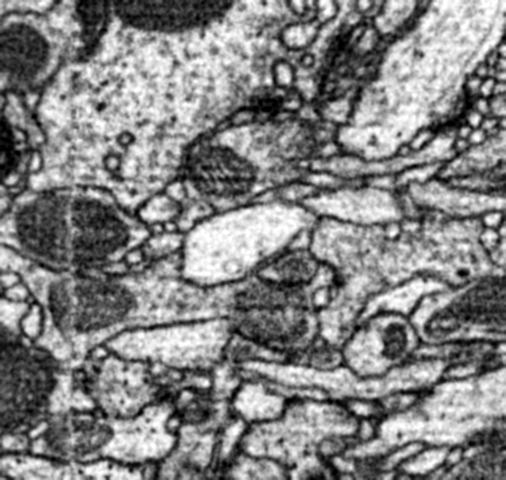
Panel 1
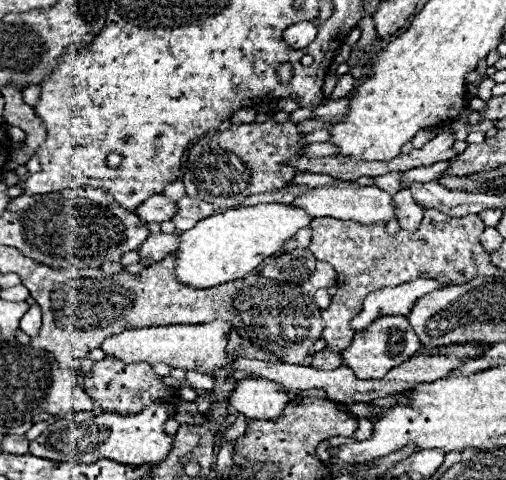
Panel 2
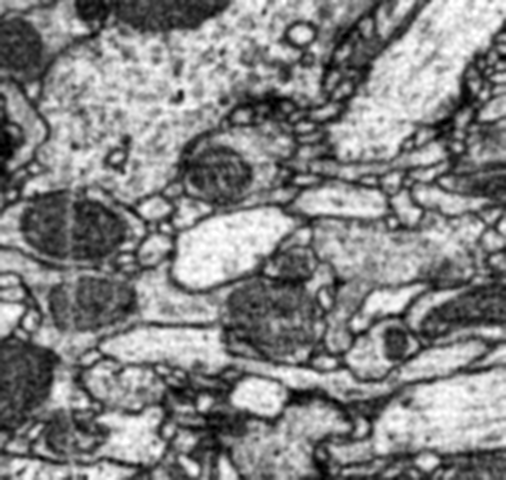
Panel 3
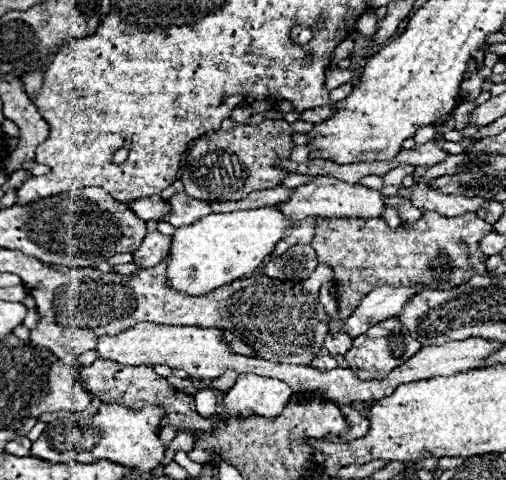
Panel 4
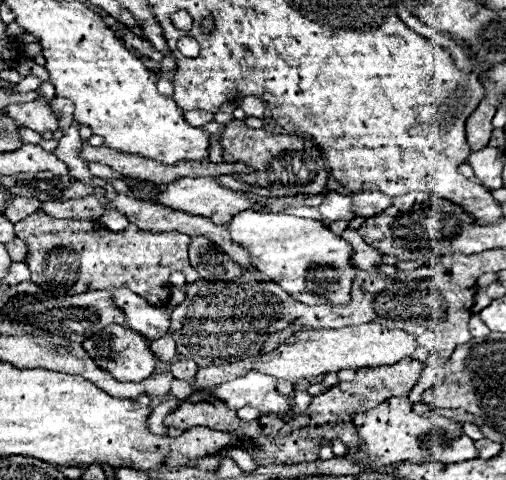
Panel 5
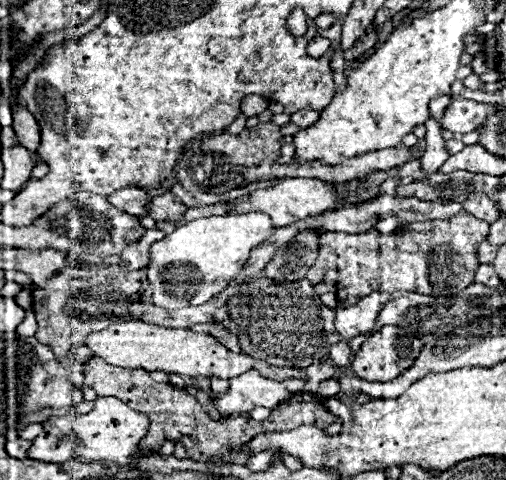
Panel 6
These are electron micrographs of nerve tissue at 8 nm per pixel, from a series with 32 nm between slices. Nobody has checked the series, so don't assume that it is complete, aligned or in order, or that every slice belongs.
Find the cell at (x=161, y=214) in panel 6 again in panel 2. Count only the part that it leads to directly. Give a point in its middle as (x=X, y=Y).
(x=191, y=210)

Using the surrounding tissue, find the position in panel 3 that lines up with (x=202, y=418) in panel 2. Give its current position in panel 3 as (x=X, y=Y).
(x=202, y=418)

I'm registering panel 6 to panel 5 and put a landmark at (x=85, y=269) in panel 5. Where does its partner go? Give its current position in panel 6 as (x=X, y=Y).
(x=420, y=269)

